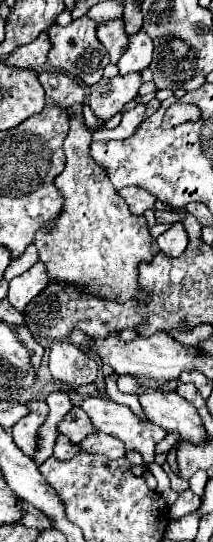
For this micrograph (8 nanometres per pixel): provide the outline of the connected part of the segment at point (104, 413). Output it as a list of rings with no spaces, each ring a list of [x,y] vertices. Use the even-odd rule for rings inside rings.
[[[86,397],[80,405],[96,431],[118,437],[126,449],[138,451],[146,463],[154,463],[154,445],[166,437],[162,427],[140,421],[126,405],[118,405],[110,399],[102,401],[98,397]]]

